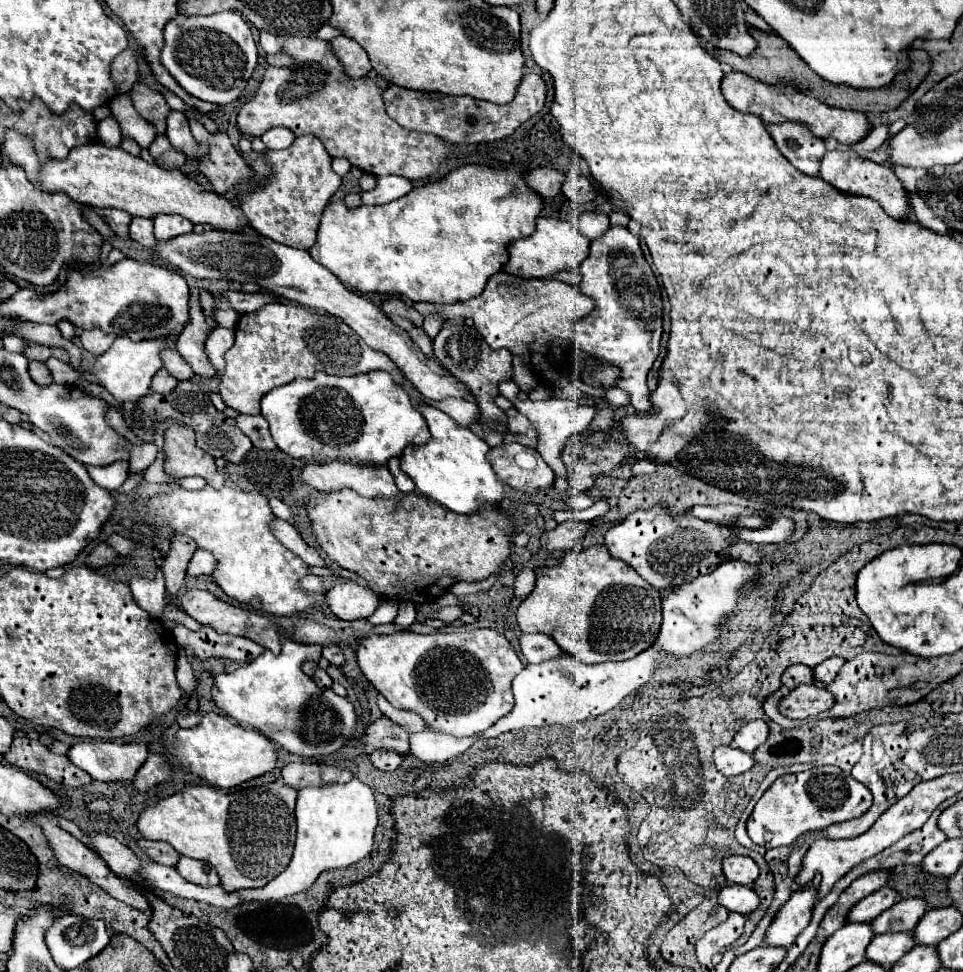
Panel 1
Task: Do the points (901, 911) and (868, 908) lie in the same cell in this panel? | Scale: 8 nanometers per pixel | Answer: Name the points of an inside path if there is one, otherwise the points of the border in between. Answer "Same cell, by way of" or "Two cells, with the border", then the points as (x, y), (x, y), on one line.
Two cells, with the border (872, 922), (883, 911), (895, 905), (900, 898)

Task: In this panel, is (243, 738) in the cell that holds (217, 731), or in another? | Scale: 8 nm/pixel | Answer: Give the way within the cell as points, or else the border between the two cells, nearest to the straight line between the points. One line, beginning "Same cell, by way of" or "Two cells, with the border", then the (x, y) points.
Same cell, by way of (230, 740)

